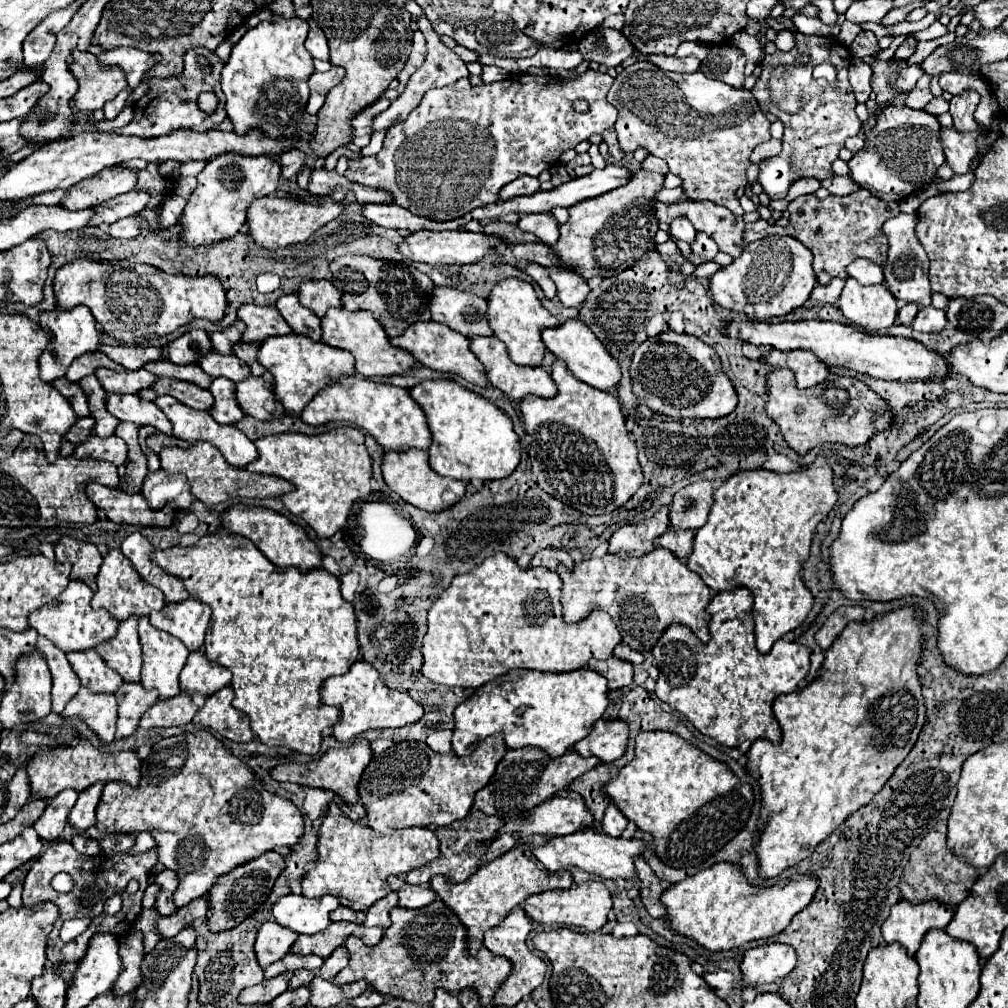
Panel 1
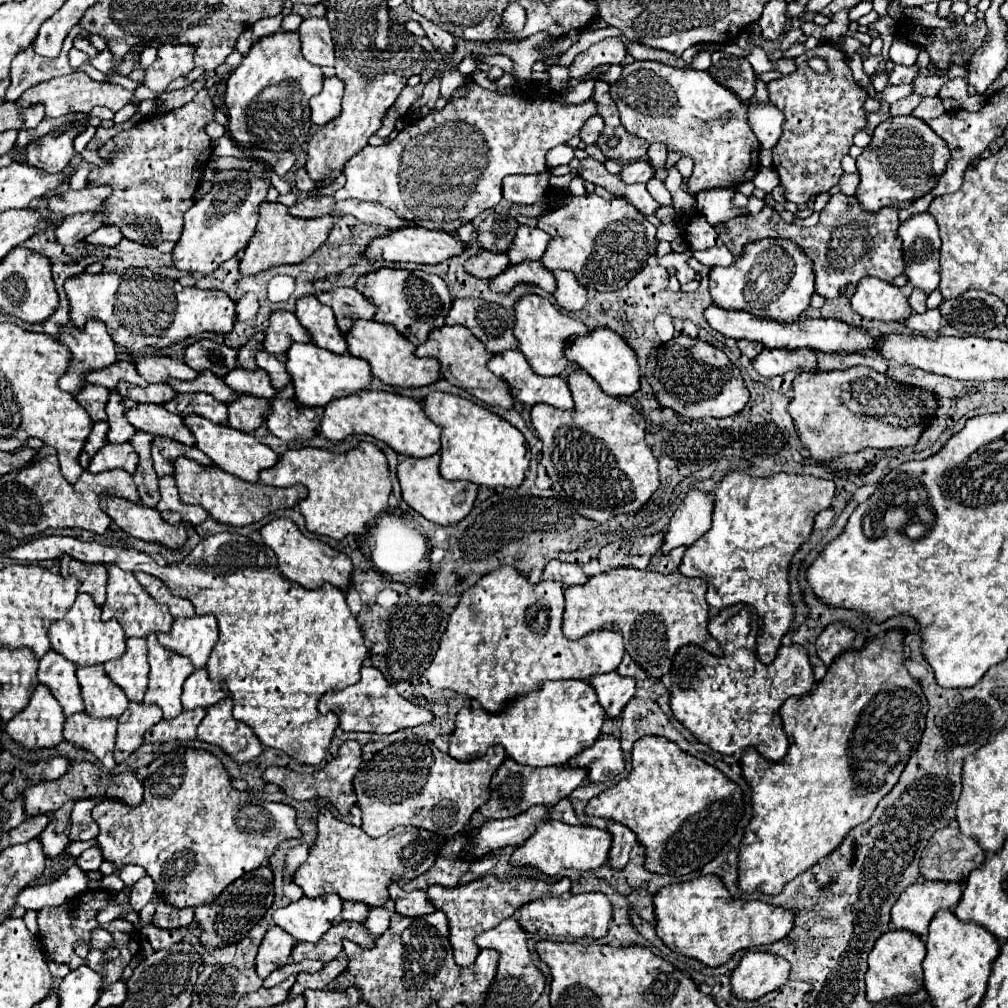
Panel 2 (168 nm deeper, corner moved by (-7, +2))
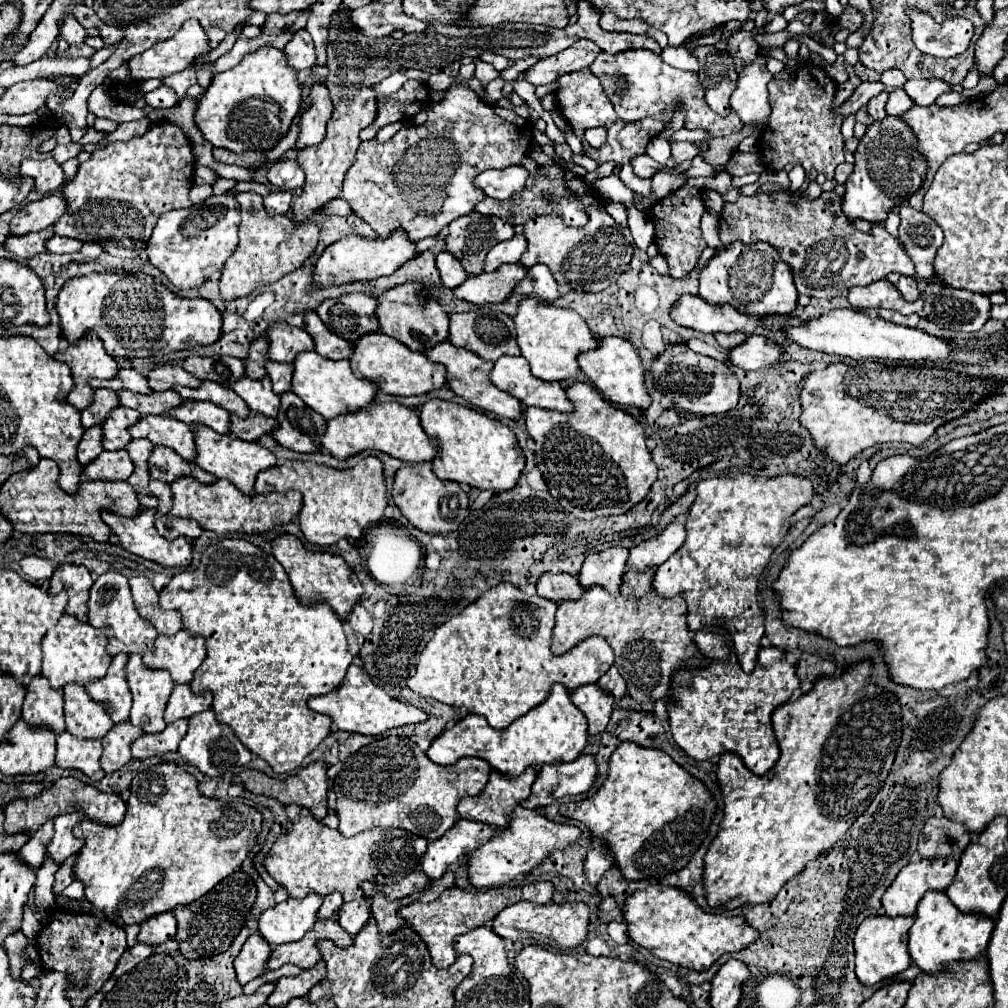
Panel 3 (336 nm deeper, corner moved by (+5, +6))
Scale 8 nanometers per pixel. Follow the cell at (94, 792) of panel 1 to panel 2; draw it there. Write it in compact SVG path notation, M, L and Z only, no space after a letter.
M90 797L90 799L80 799L74 805L72 811L72 819L70 819L70 839L94 839L98 833L98 825L92 819L92 809L94 805L98 805L100 799L98 797Z

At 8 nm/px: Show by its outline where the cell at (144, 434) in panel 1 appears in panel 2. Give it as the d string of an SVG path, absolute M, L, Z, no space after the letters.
M154 437L152 441L152 459L154 459L154 471L158 477L172 475L172 463L176 457L190 457L202 465L212 465L208 455L204 455L198 447L182 445L180 441L174 441L170 437Z

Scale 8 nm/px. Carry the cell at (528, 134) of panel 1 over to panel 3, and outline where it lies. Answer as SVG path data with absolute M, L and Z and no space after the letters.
M454 83L444 101L430 105L428 121L418 127L402 129L390 141L362 141L356 153L356 165L346 173L342 199L348 201L352 211L364 219L380 239L388 239L394 231L404 229L410 241L436 237L450 221L472 213L476 203L484 199L484 193L472 185L476 173L484 169L504 169L518 165L526 157L526 149L532 145L532 123L518 117L498 105L488 105L470 89L468 83Z

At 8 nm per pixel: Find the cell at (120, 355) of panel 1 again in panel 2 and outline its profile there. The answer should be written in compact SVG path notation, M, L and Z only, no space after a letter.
M136 357L134 365L148 383L164 383L170 377L184 381L196 377L194 369L190 369L182 359L172 357Z

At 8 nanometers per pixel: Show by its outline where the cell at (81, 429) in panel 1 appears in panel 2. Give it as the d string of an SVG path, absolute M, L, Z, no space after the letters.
M96 421L88 439L86 439L86 443L84 443L80 459L78 459L84 469L88 467L88 461L92 459L92 453L96 453L96 449L100 449L106 443L106 433L108 433L108 423L106 421Z

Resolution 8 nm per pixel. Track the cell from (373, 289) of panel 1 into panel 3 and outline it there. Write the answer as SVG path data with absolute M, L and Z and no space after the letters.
M404 283L398 285L386 293L382 293L378 297L378 321L382 327L382 333L398 339L400 343L408 345L408 349L412 351L428 351L434 345L448 341L448 315L442 311L442 307L438 305L438 301L432 297L432 293L420 285L420 283Z

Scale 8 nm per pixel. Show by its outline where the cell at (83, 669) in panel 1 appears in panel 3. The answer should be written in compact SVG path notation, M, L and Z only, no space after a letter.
M80 685L64 689L64 719L66 731L78 739L102 739L112 729L108 713L90 701L86 689L80 689Z

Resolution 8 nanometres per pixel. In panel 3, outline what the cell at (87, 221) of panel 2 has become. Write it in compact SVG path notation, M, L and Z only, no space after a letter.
M50 229L40 231L40 233L30 233L28 237L8 237L4 241L4 249L12 251L20 259L30 259L40 253L44 253L44 243L50 239L54 233Z

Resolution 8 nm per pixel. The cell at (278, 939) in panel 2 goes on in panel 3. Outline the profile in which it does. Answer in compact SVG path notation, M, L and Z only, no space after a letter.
M250 935L246 939L242 951L234 959L234 971L240 985L246 985L248 981L264 973L264 965L270 953L272 953L272 947L260 935Z

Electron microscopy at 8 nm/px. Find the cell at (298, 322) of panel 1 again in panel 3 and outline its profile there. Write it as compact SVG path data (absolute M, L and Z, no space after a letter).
M306 313L306 331L312 335L316 343L316 353L320 353L326 359L338 361L338 359L350 359L352 357L352 345L344 341L342 337L330 333L326 325L320 321L316 313Z

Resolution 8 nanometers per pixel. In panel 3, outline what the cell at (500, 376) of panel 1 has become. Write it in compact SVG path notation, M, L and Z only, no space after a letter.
M500 357L490 377L498 389L508 391L516 399L520 399L524 407L536 405L556 411L574 411L574 405L566 397L562 385L532 377L530 365L524 357Z

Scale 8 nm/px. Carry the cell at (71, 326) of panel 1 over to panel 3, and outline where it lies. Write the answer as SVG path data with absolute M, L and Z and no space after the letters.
M88 333L76 345L70 345L66 353L56 353L54 359L60 363L66 363L72 369L76 387L68 395L68 401L78 411L90 407L94 401L94 389L90 387L92 377L114 379L118 375L116 361L104 351L100 337L94 333Z

